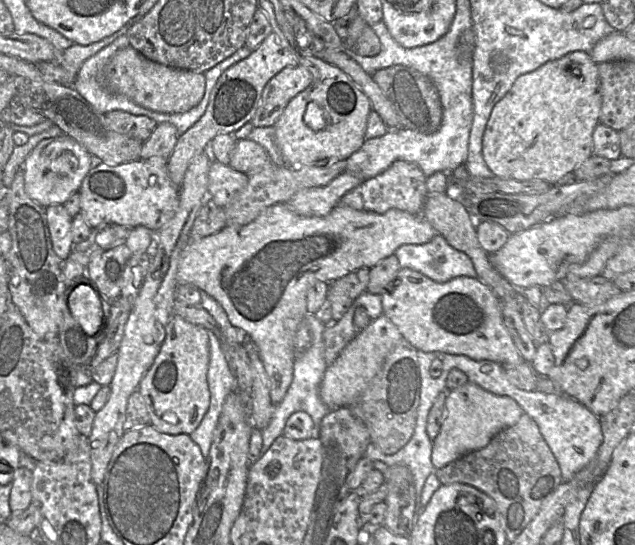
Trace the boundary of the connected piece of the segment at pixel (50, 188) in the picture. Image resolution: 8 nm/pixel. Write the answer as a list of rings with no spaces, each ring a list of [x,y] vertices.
[[[66,134],[39,141],[23,163],[25,191],[28,196],[43,207],[63,205],[69,197],[78,192],[84,177],[91,169],[91,154],[75,139]]]

